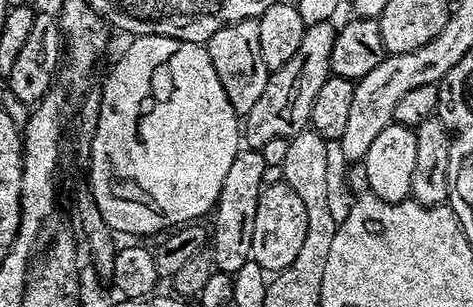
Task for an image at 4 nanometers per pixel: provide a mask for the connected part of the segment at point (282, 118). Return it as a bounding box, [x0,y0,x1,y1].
[245,21,336,151]

